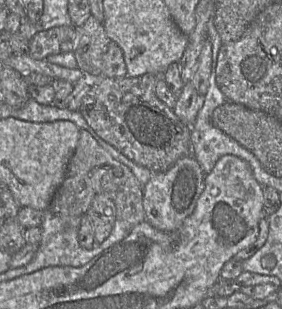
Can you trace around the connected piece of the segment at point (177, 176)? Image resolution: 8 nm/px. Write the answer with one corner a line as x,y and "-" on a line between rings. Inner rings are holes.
192,155
180,158
167,171
153,173
143,187
145,221
159,231
176,232
194,211
205,186
204,177
202,168

